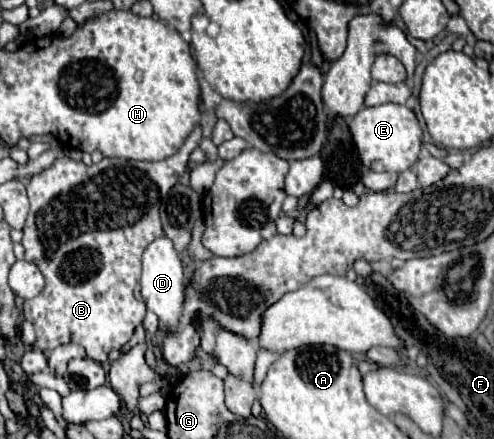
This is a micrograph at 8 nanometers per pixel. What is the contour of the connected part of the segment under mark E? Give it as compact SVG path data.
M382 104L374 108L362 108L348 120L352 140L358 148L358 156L368 170L374 172L404 172L418 160L422 146L422 130L412 110L400 104Z

